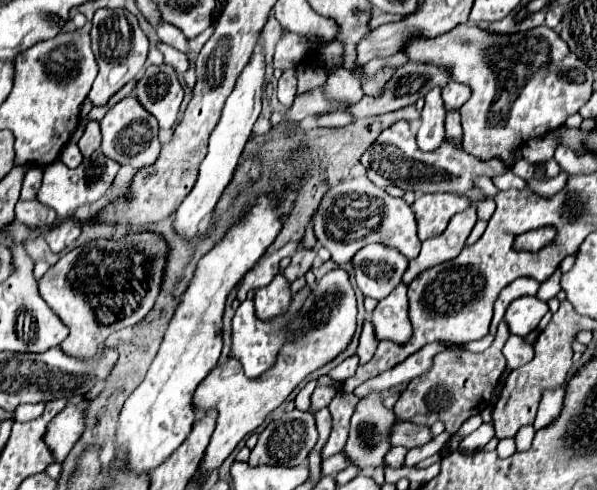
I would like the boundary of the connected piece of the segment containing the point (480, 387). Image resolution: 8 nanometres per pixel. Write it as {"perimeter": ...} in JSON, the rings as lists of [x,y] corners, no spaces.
{"perimeter":[[[499,327],[493,345],[483,353],[475,355],[467,349],[445,349],[437,353],[431,369],[419,375],[419,379],[413,379],[401,393],[399,401],[393,407],[395,415],[399,415],[401,421],[423,423],[427,427],[431,427],[435,421],[443,421],[445,431],[449,431],[451,435],[457,433],[465,419],[481,413],[489,405],[493,389],[505,371],[505,359],[501,349],[507,337],[507,327]]]}

